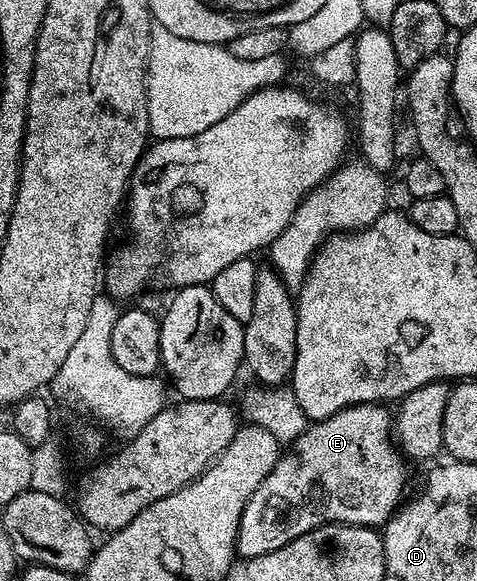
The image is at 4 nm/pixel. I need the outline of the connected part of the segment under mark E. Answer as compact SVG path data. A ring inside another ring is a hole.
M376 403L352 405L332 417L311 422L306 432L289 444L287 451L290 452L279 454L272 473L264 477L260 489L256 489L256 493L250 495L248 505L244 505L236 548L243 560L249 561L280 549L288 545L288 541L326 523L347 523L375 529L387 523L403 502L408 463L392 438L392 415L386 410L385 406Z

